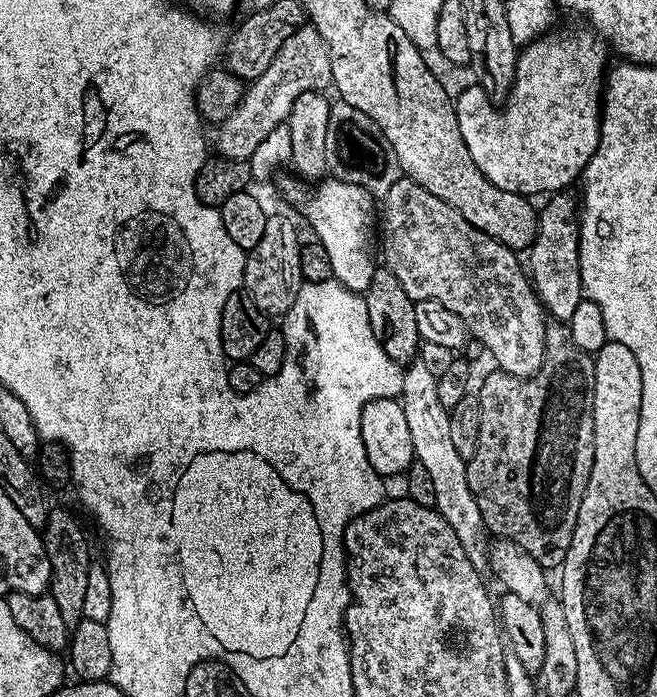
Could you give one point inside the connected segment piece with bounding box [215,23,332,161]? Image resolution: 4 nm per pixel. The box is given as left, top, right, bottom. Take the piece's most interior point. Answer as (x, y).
(301, 66)

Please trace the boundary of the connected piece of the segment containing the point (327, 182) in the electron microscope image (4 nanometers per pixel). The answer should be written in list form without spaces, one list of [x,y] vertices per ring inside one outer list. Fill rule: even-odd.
[[[335,178],[321,179],[313,188],[316,189],[313,190],[312,197],[304,204],[304,216],[308,219],[313,234],[316,235],[313,237],[322,246],[326,246],[326,254],[330,254],[330,266],[336,281],[342,286],[346,286],[351,292],[363,294],[367,292],[378,267],[378,260],[376,261],[372,257],[372,232],[368,229],[372,224],[374,197],[362,186]]]

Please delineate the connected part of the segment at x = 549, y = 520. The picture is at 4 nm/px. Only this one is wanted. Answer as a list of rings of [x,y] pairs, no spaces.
[[[552,322],[544,329],[544,361],[534,375],[521,379],[508,372],[492,370],[478,389],[480,400],[481,422],[478,424],[476,453],[466,461],[470,494],[474,494],[474,502],[478,502],[480,513],[484,519],[484,527],[493,537],[512,540],[519,548],[526,550],[530,558],[539,562],[545,570],[556,570],[561,567],[572,541],[572,531],[578,518],[578,510],[582,506],[582,494],[586,490],[586,482],[590,478],[590,470],[594,466],[594,418],[592,417],[592,391],[594,390],[594,356],[583,352],[574,342],[567,323]]]

